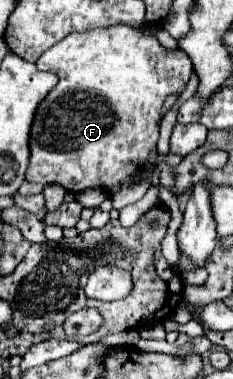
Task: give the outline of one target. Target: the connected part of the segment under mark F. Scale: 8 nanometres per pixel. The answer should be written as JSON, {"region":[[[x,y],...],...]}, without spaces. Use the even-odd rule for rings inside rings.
{"region":[[[115,25],[115,27],[107,27],[107,29],[91,29],[91,31],[83,31],[83,33],[73,33],[69,37],[65,37],[63,41],[59,41],[57,45],[53,45],[51,49],[47,49],[39,59],[37,59],[37,69],[41,71],[53,71],[59,75],[59,83],[57,87],[43,99],[43,103],[39,105],[37,109],[37,115],[35,115],[35,121],[33,121],[33,127],[31,127],[31,165],[27,169],[27,181],[35,181],[35,183],[41,183],[41,185],[51,185],[51,183],[57,183],[61,187],[65,187],[69,193],[79,193],[79,191],[85,191],[89,187],[93,189],[103,189],[103,191],[109,191],[109,199],[113,203],[115,209],[123,209],[125,205],[131,205],[135,201],[139,201],[147,189],[151,187],[149,179],[147,177],[139,177],[143,173],[149,173],[153,163],[149,161],[151,155],[155,153],[157,149],[157,137],[159,137],[159,121],[161,121],[161,109],[163,109],[163,103],[167,101],[169,95],[177,93],[181,95],[185,89],[187,89],[187,83],[191,79],[191,59],[185,55],[185,51],[181,49],[165,49],[157,37],[149,37],[149,33],[145,33],[141,27],[131,27],[131,25]]]}

